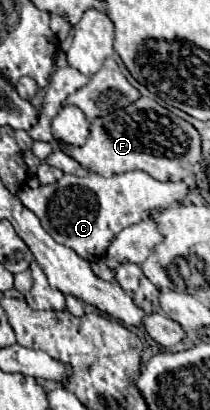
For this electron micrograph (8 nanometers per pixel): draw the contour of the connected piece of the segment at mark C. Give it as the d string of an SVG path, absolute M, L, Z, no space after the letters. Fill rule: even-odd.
M141 170L113 174L109 178L99 174L87 174L83 178L65 174L61 180L35 190L25 184L19 188L17 196L41 220L41 226L55 242L69 246L83 260L95 262L105 254L111 238L115 238L119 230L145 220L147 210L183 202L187 196L187 184L159 182Z

